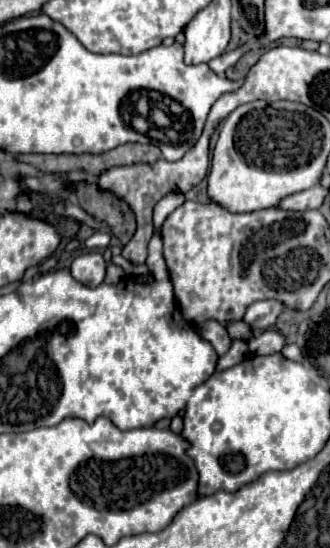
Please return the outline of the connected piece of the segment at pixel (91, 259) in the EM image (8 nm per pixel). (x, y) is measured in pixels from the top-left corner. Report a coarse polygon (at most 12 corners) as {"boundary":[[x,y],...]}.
{"boundary":[[86,252],[70,272],[86,286],[98,286],[106,276],[100,252]]}

